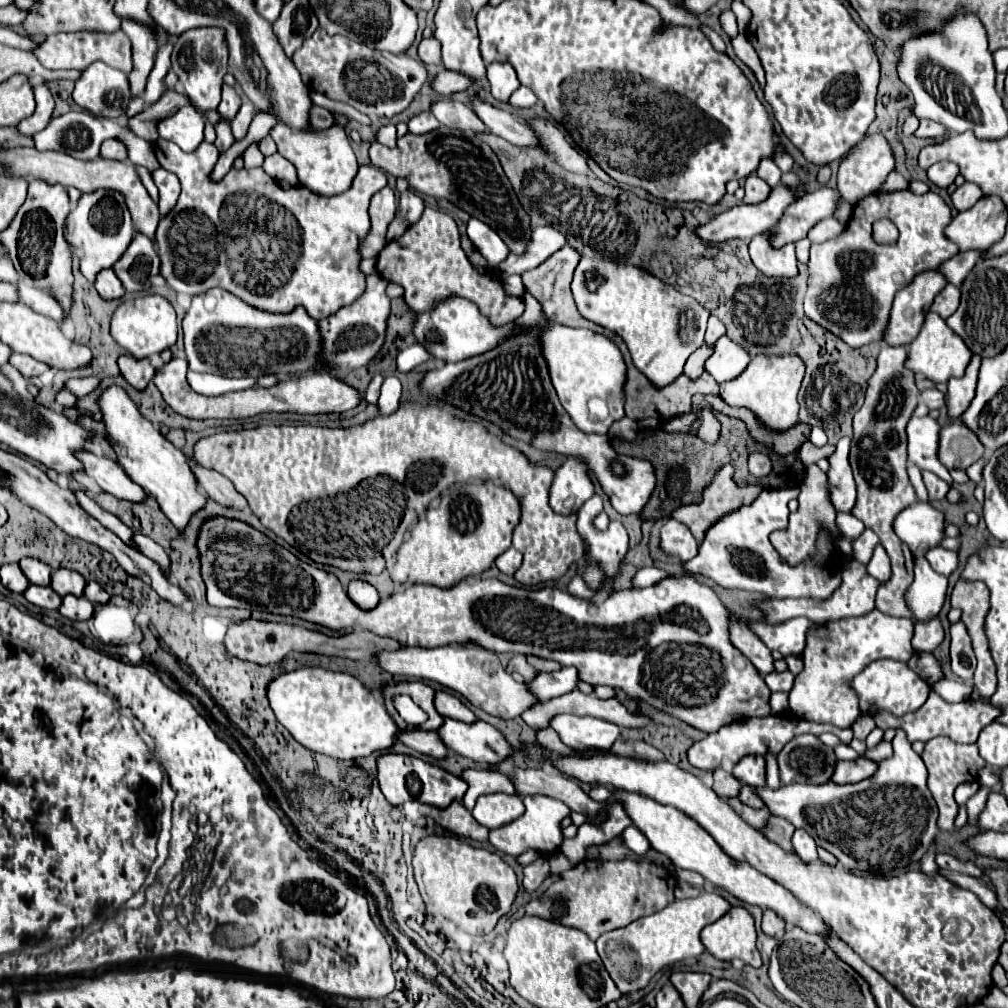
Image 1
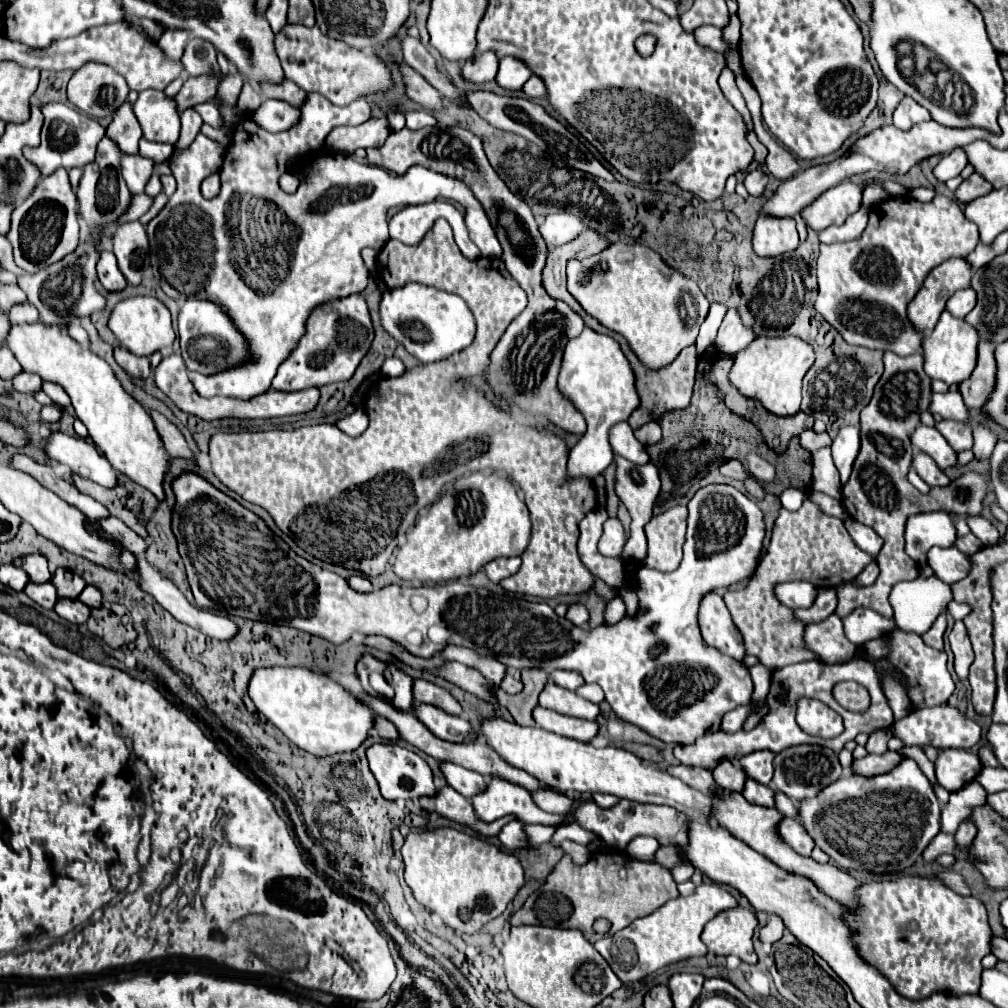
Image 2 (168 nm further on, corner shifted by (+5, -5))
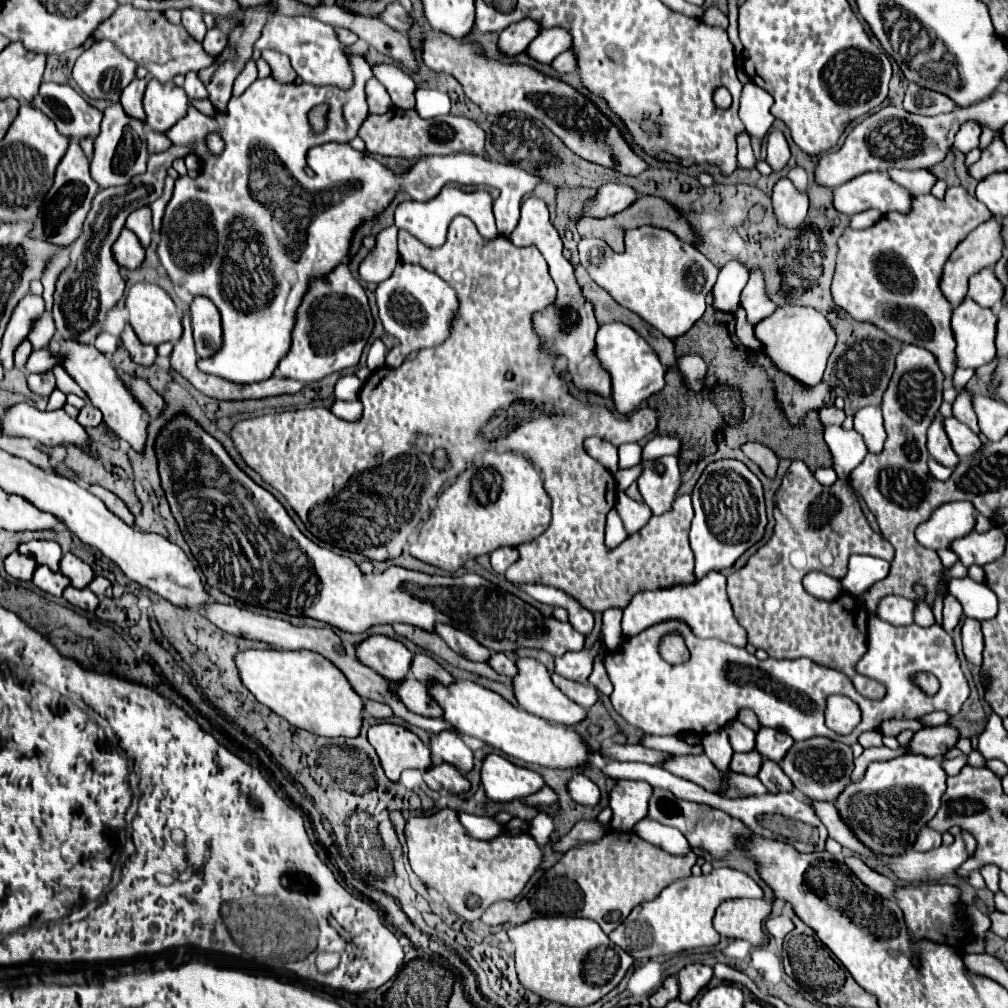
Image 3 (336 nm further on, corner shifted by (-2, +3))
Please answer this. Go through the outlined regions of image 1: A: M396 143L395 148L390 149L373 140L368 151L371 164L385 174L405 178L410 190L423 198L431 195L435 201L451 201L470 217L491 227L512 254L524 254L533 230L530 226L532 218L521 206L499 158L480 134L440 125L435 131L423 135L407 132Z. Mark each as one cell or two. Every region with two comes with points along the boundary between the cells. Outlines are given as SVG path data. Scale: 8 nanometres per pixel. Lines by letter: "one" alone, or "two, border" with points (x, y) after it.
A: one

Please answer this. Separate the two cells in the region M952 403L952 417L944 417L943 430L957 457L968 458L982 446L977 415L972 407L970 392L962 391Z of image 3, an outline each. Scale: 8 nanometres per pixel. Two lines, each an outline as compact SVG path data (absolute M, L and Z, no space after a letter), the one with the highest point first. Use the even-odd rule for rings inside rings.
M964 390L956 398L952 403L952 417L959 423L965 424L974 434L979 435L978 419L972 407L970 392Z
M944 417L942 423L945 435L957 457L968 458L979 451L982 446L979 436L965 424L959 423L954 417Z

